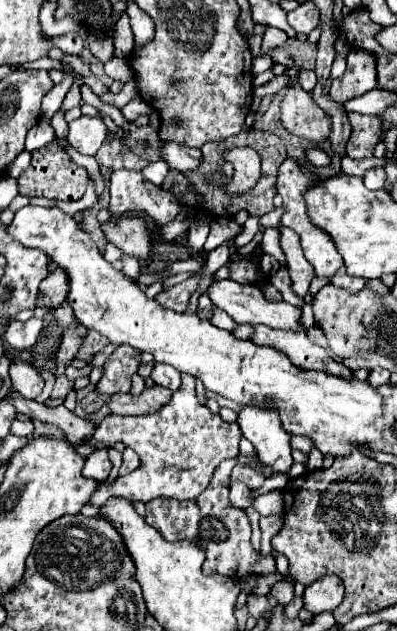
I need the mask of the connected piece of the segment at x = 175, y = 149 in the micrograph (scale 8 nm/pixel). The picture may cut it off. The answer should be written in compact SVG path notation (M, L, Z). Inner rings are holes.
M162 141L160 153L162 153L162 159L168 163L168 167L176 171L196 169L202 161L200 149L190 149L180 143L172 143L172 141Z

